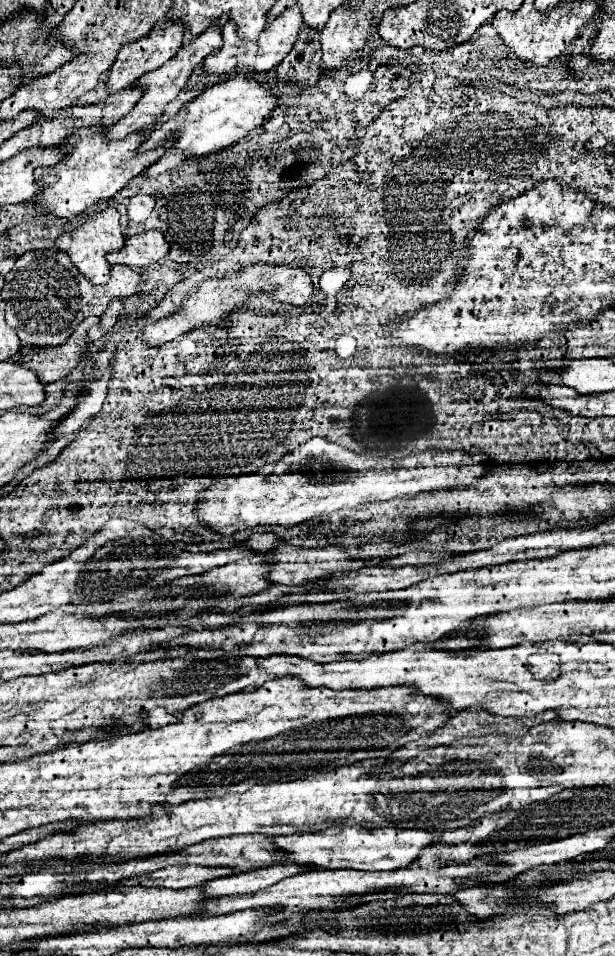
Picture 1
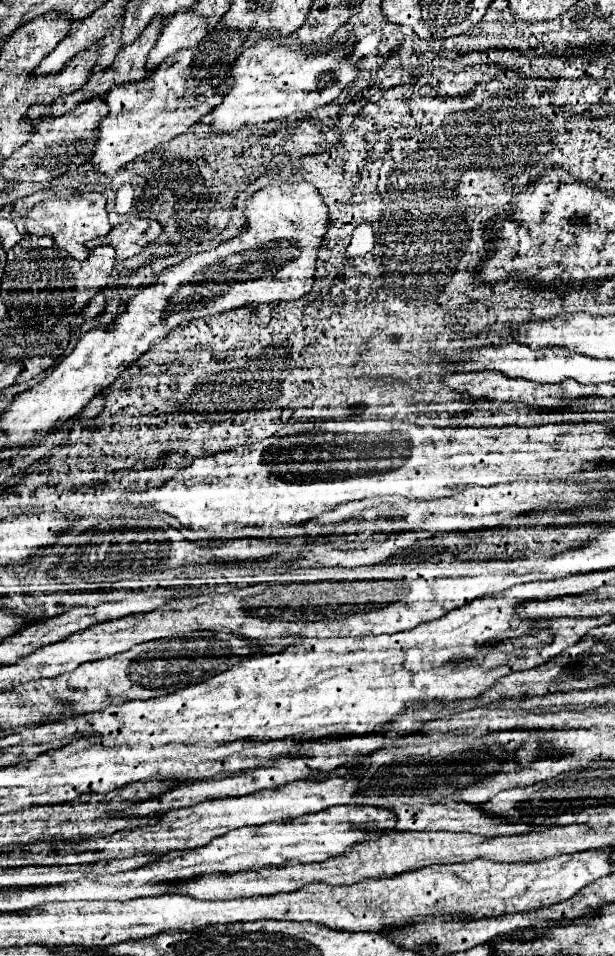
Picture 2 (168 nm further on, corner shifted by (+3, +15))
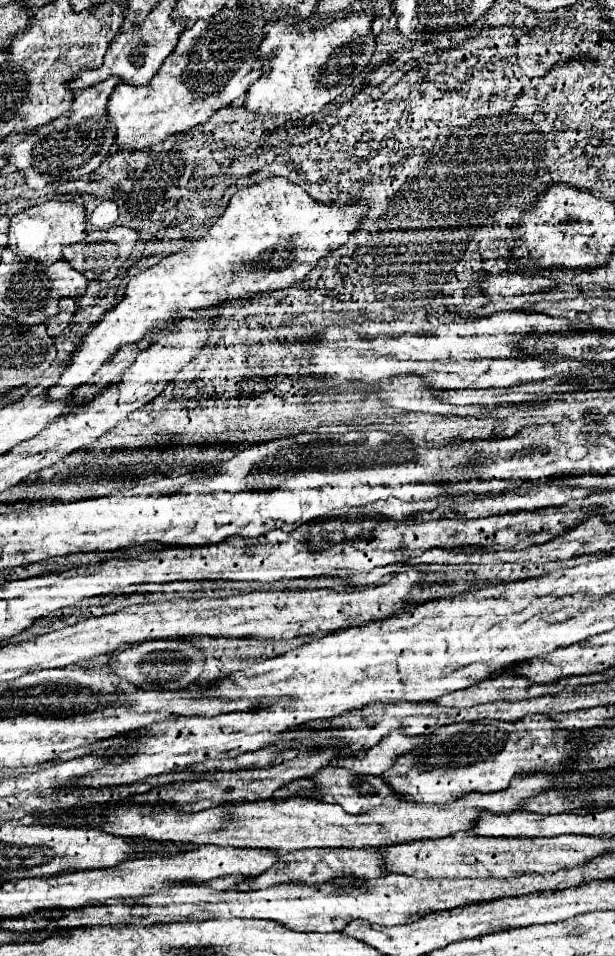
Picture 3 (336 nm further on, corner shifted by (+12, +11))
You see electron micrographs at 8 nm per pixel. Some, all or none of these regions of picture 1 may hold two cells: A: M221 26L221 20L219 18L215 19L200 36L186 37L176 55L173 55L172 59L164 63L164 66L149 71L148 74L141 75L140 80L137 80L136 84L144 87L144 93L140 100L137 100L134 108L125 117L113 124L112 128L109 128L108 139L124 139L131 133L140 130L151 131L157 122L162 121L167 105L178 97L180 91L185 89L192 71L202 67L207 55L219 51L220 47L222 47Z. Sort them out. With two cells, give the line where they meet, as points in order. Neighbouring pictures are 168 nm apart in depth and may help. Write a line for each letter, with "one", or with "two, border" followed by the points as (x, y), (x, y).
A: one

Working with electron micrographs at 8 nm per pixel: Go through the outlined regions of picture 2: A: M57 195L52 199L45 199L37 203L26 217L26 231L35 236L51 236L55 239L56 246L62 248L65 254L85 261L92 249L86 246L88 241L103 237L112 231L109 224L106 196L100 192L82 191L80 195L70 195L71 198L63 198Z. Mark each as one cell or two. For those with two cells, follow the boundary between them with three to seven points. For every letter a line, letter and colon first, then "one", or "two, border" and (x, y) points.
A: one

